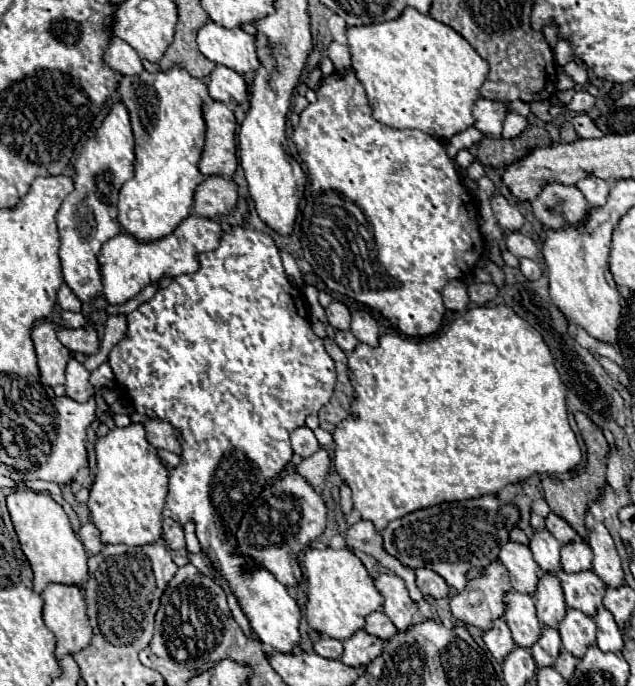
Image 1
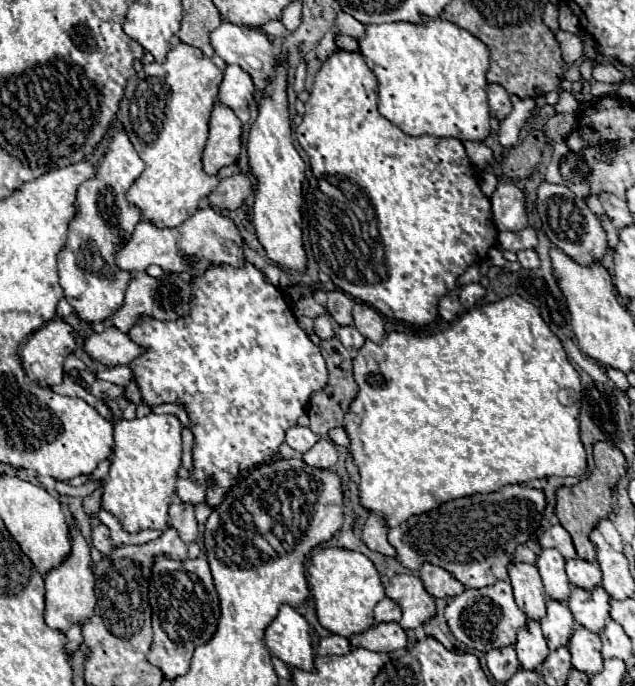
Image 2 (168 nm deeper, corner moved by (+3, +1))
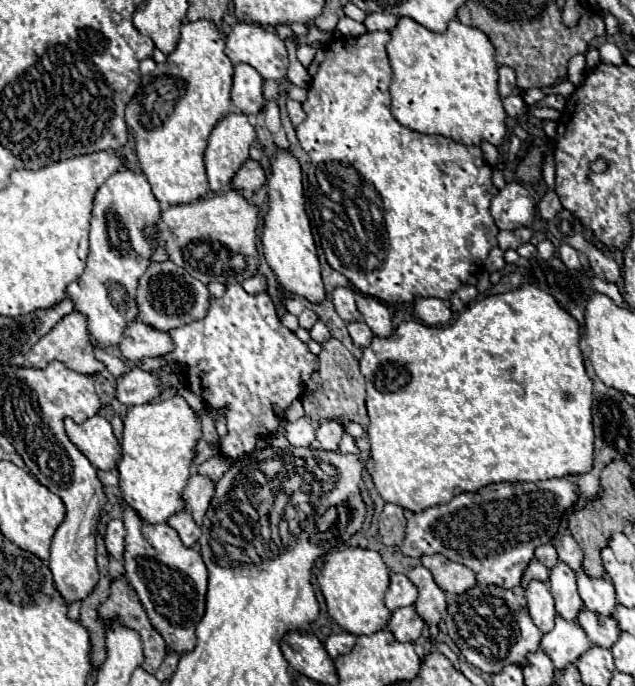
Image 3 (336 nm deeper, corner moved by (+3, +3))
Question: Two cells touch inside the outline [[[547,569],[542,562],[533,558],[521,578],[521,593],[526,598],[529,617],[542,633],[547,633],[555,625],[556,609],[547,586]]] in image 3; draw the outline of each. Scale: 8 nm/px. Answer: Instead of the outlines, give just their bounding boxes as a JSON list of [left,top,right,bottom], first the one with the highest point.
[[520,558,549,589],[521,579,556,633]]

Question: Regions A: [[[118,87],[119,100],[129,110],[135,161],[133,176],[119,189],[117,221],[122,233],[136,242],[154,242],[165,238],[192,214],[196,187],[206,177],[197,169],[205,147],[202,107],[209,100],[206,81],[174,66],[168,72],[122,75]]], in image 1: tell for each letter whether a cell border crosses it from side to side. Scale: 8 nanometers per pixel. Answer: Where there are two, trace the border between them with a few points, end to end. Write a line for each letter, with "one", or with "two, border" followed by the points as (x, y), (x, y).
A: one

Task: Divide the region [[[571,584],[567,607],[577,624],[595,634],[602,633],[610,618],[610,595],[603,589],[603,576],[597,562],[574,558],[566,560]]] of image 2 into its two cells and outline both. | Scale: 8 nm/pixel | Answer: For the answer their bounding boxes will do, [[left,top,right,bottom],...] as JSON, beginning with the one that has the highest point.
[[565,558,603,591],[567,586,611,634]]

